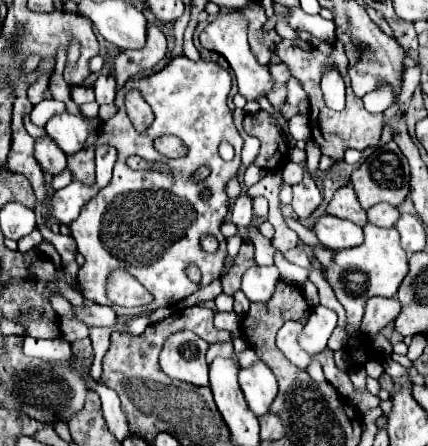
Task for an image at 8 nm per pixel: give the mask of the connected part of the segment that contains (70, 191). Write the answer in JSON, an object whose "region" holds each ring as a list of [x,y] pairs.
{"region":[[[72,180],[66,188],[56,190],[52,200],[50,200],[50,214],[60,222],[60,224],[70,224],[76,220],[84,204],[98,194],[98,186],[84,184],[80,180]]]}

